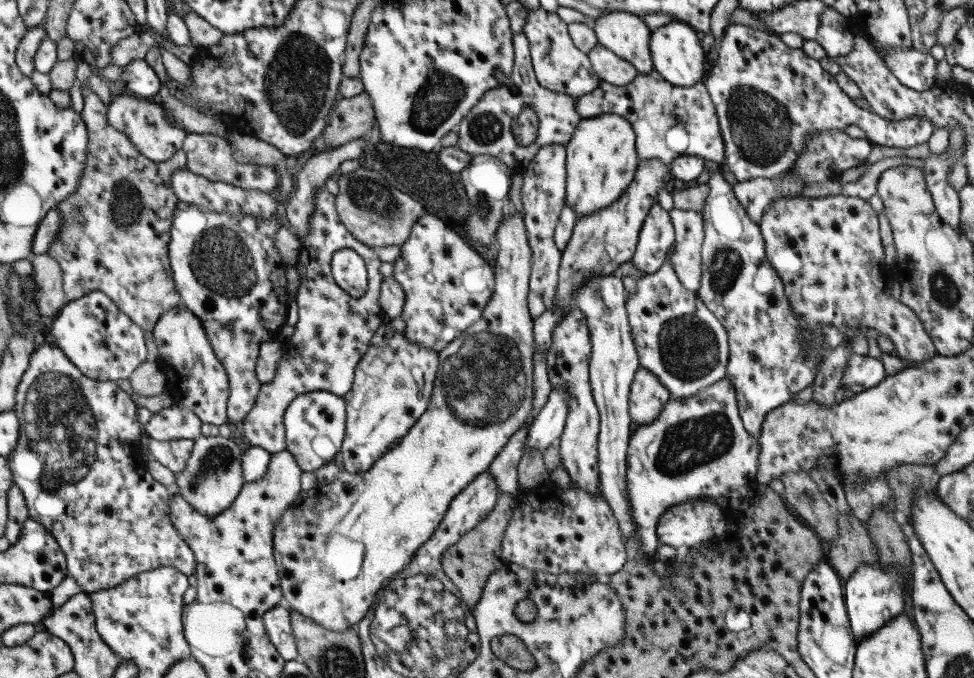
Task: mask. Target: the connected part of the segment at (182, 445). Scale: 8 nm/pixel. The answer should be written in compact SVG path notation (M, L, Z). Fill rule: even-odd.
M148 438L146 448L143 449L147 452L147 460L157 460L159 464L177 475L185 468L192 449L192 441L185 439L157 441Z

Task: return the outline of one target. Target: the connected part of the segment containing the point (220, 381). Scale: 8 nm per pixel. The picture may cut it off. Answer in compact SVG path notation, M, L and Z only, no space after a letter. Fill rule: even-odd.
M179 305L162 312L151 333L166 378L166 389L177 396L174 404L196 414L201 423L217 426L225 423L228 378L207 340L202 322Z

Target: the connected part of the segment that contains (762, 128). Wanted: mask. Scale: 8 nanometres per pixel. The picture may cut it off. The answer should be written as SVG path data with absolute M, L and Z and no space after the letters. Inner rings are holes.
M741 24L727 25L721 46L717 50L717 61L711 72L704 77L705 88L715 107L715 114L723 140L724 159L722 166L741 182L754 178L777 177L783 174L805 150L805 140L812 132L845 130L855 125L863 129L866 139L873 145L891 148L909 148L925 143L934 126L927 119L904 118L885 120L864 105L857 106L837 85L834 76L824 72L819 61L803 54L800 49L791 49L779 41L776 34L761 32Z

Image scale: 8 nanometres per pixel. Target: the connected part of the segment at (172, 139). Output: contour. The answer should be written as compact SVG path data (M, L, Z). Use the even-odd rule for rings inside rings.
M117 84L112 86L105 118L109 126L112 126L120 135L125 136L139 154L153 162L170 159L177 150L181 149L184 136L187 134L167 119L161 106L123 91L123 88Z

